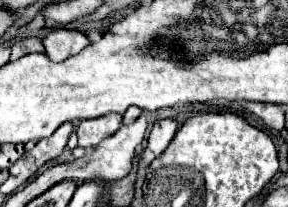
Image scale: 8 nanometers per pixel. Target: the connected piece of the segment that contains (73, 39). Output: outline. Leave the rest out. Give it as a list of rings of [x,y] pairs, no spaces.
[[[52,29],[44,37],[44,47],[50,61],[64,61],[88,45],[88,37],[78,29]]]

